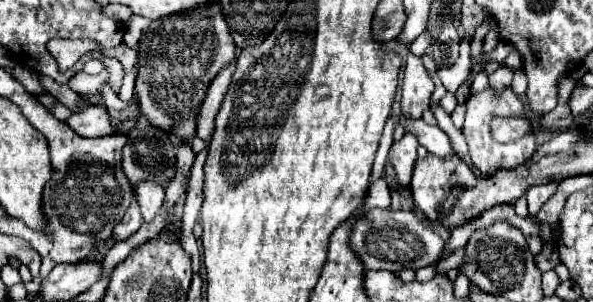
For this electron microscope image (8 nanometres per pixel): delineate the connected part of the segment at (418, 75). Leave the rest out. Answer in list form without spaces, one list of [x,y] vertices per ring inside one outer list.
[[[408,52],[402,80],[402,114],[408,114],[410,118],[420,118],[422,112],[428,108],[432,92],[434,82],[424,68],[422,56],[414,56],[412,52]]]

